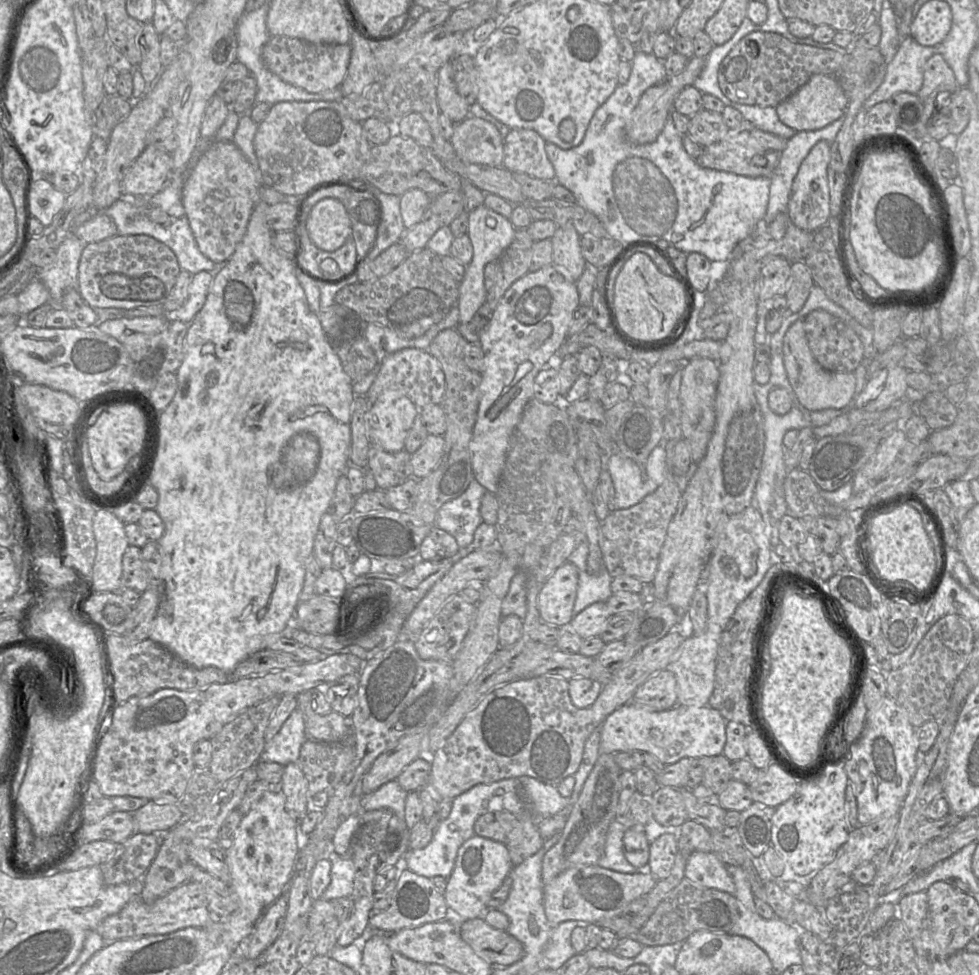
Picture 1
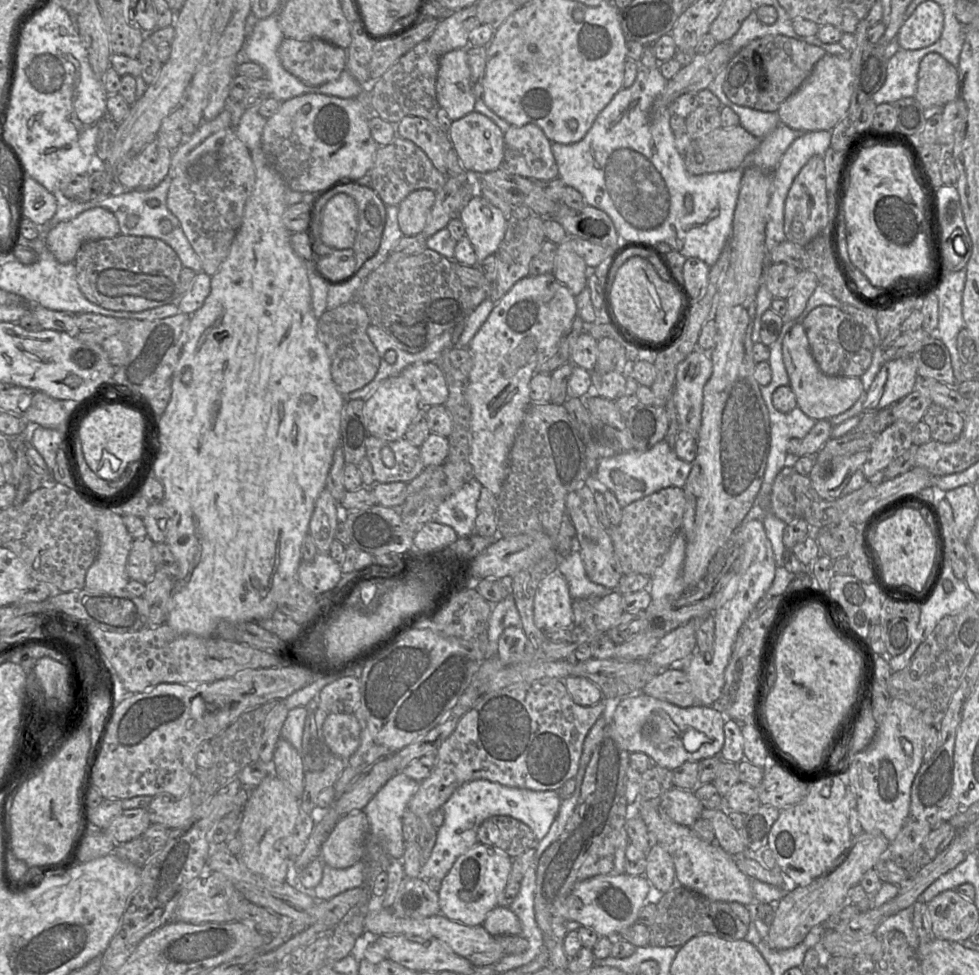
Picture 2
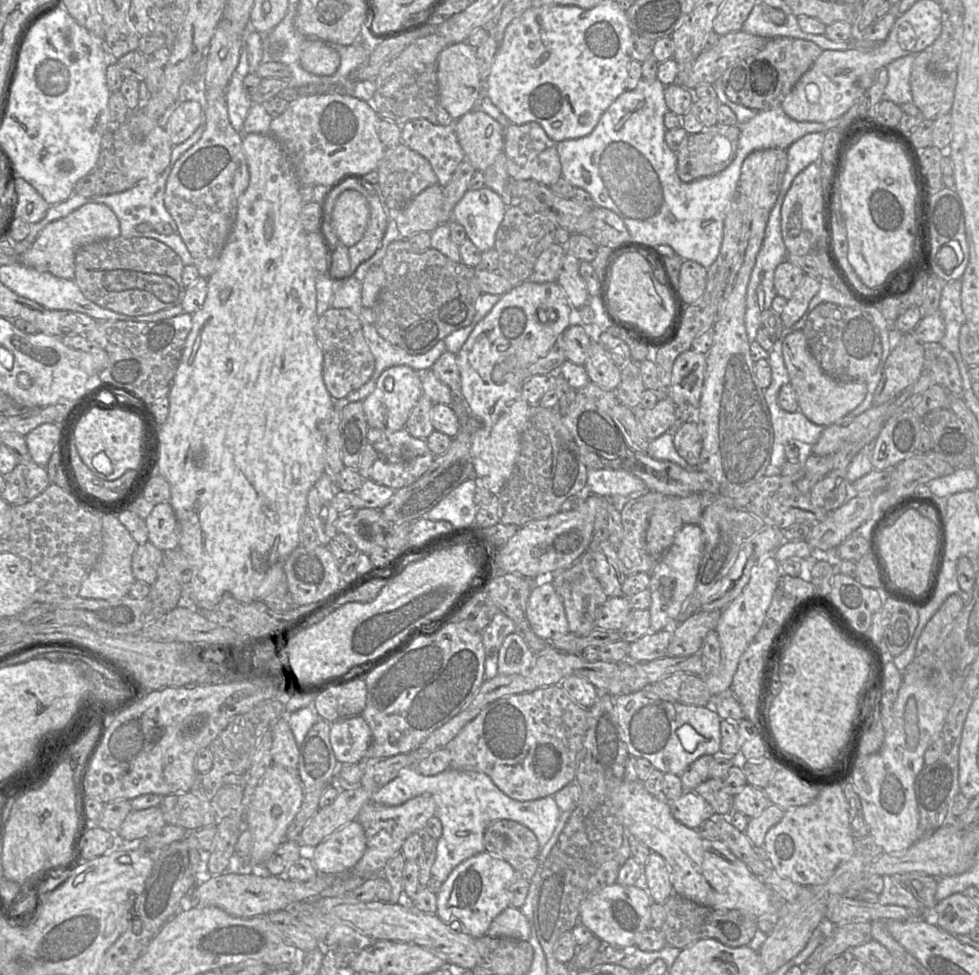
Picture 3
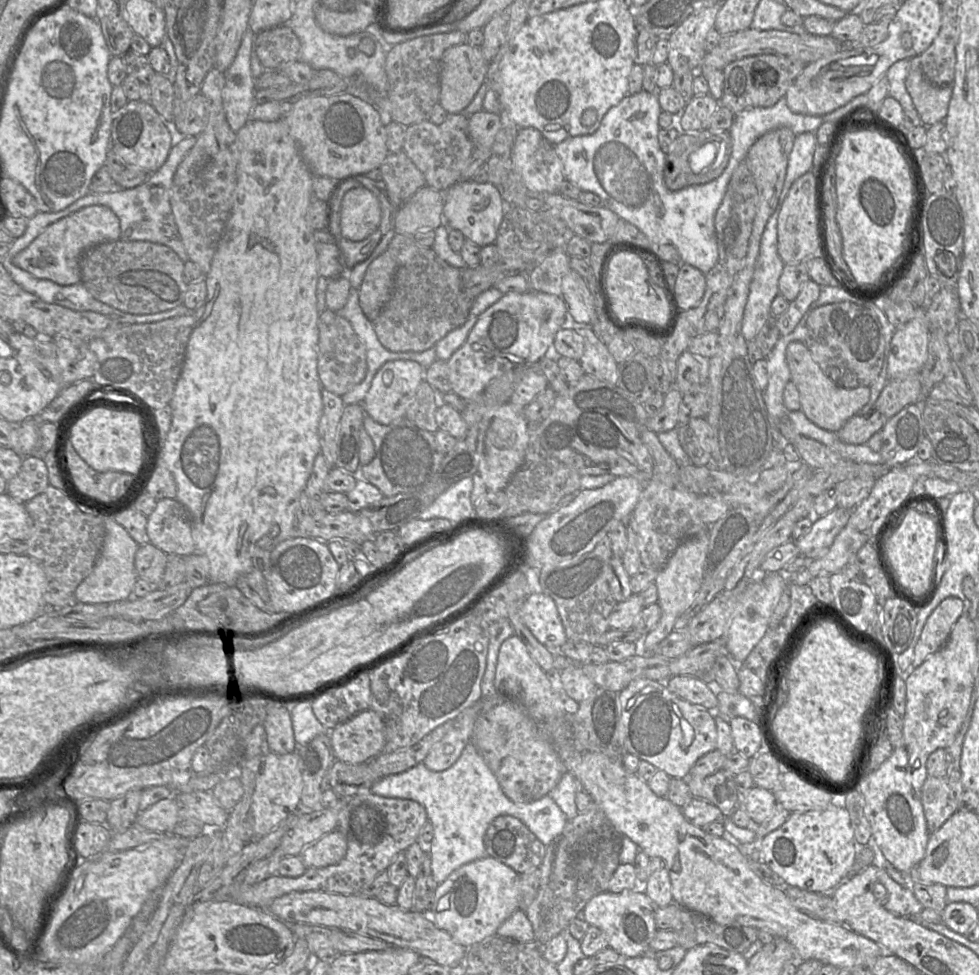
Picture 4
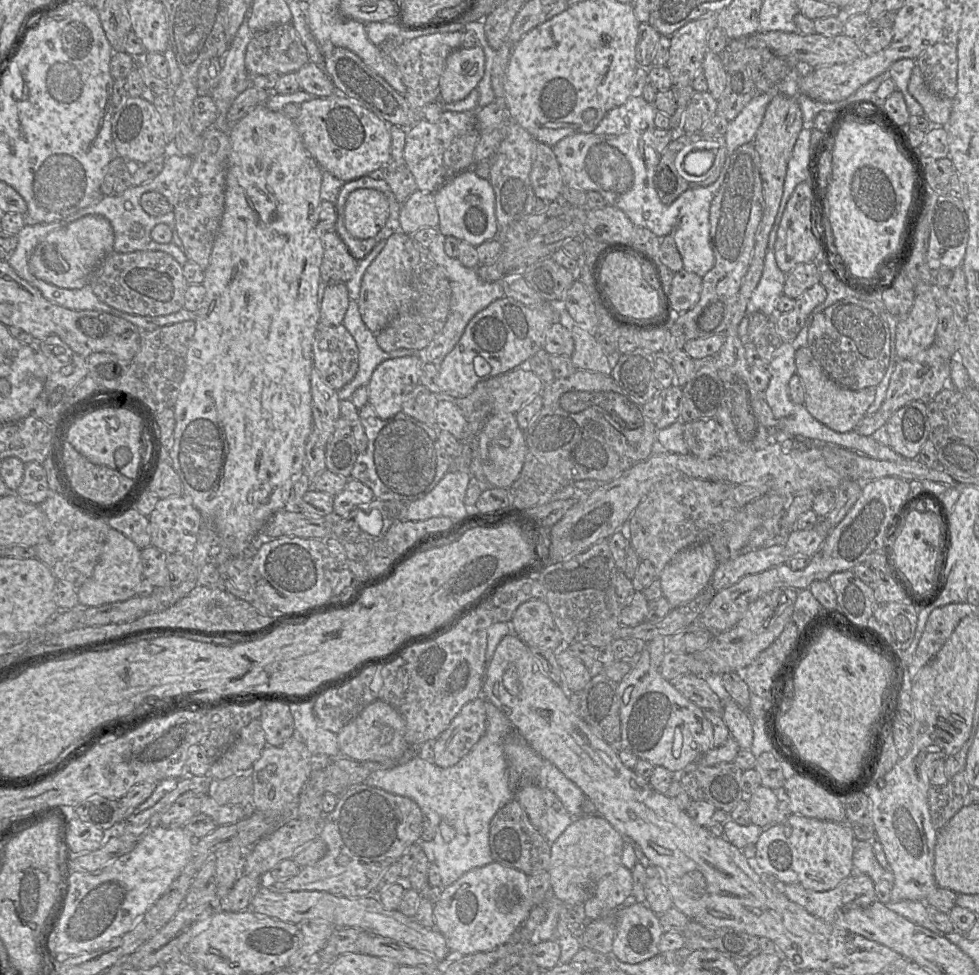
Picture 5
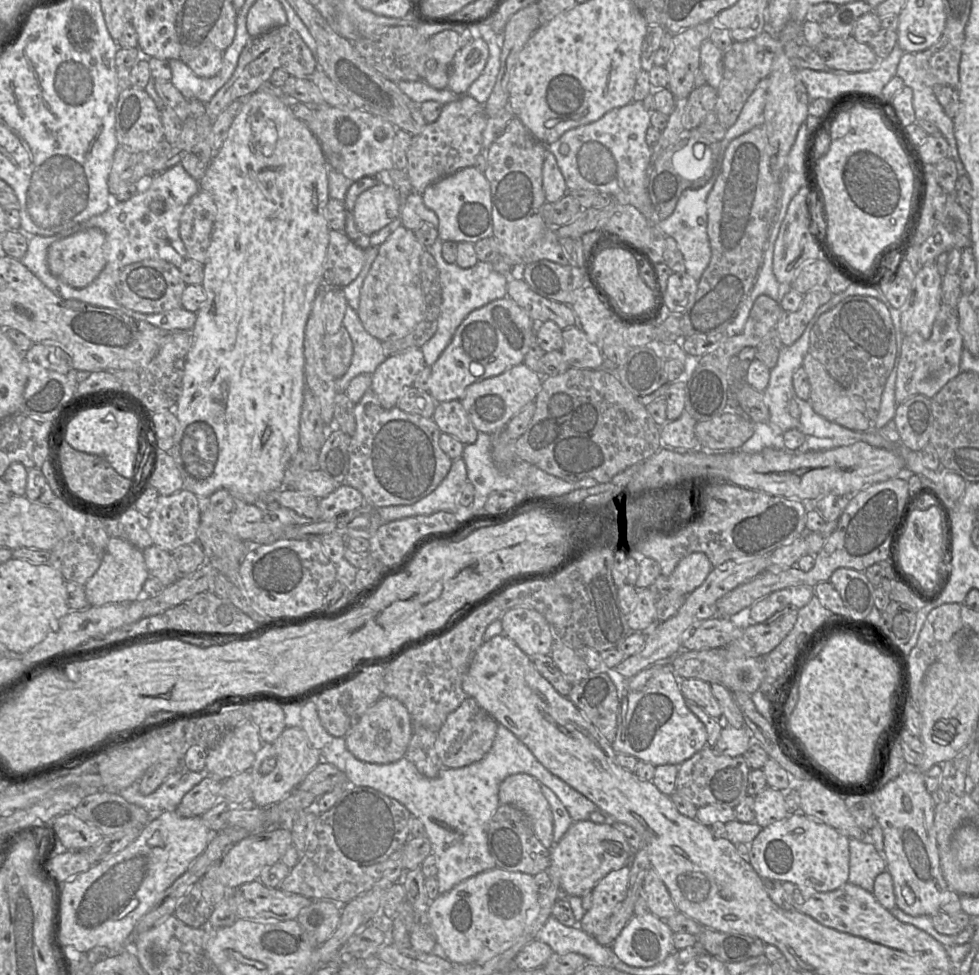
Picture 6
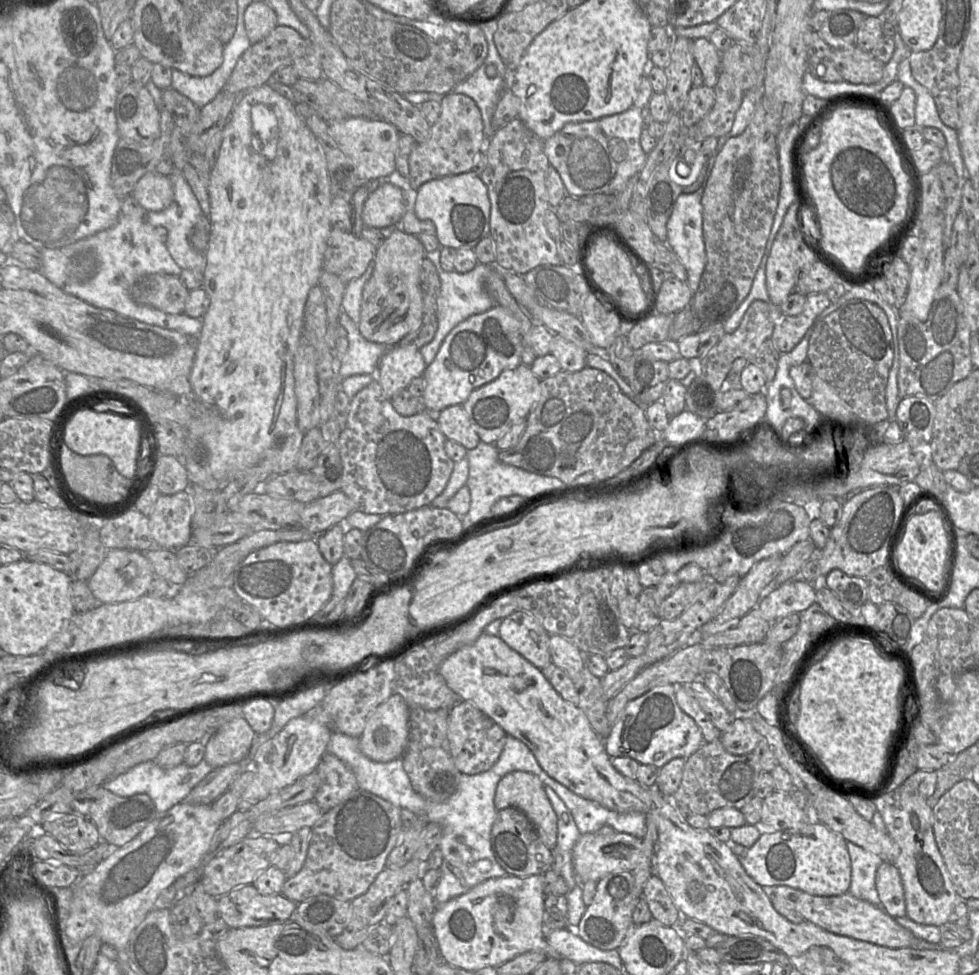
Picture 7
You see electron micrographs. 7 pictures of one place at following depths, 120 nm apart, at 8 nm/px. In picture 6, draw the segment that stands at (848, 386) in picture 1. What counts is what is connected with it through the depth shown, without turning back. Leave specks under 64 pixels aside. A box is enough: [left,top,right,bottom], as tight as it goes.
[802,354,873,431]

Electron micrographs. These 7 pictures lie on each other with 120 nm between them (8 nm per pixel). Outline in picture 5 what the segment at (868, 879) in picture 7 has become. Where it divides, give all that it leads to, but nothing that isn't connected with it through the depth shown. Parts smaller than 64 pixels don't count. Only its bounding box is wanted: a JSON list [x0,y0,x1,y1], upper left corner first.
[852,840,894,885]

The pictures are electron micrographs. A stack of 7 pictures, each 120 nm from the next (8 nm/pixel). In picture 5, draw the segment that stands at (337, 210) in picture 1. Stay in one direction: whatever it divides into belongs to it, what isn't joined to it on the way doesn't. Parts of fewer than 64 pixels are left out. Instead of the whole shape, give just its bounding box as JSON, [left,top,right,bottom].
[344,188,389,238]

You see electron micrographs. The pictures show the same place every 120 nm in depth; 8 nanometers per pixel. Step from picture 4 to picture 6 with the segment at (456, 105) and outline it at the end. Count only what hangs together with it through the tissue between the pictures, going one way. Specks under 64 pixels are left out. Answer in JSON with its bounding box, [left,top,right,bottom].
[447,36,488,95]

